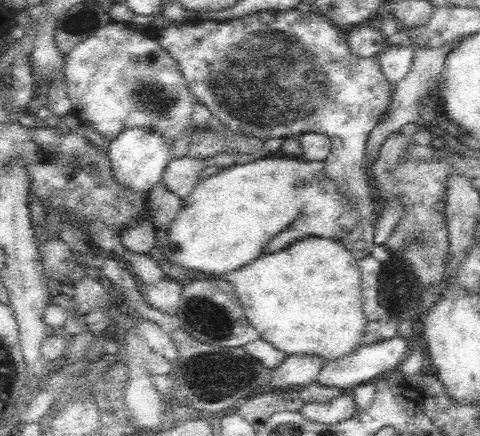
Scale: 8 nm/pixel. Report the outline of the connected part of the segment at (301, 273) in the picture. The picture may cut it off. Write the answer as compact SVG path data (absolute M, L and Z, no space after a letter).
M310 236L276 254L264 253L254 262L222 278L233 284L244 308L244 322L252 325L260 339L286 355L312 355L325 361L336 360L363 344L369 320L363 310L361 271L352 252L341 241Z

